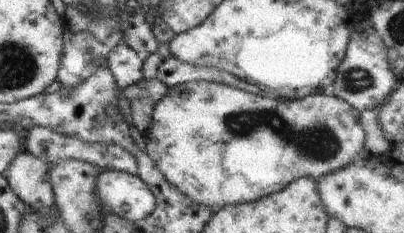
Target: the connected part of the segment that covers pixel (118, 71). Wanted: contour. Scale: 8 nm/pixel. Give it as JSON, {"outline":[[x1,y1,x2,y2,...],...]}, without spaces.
{"outline":[[118,44,110,51,107,60,107,67,115,77,120,91,143,79,143,59,128,45]]}

